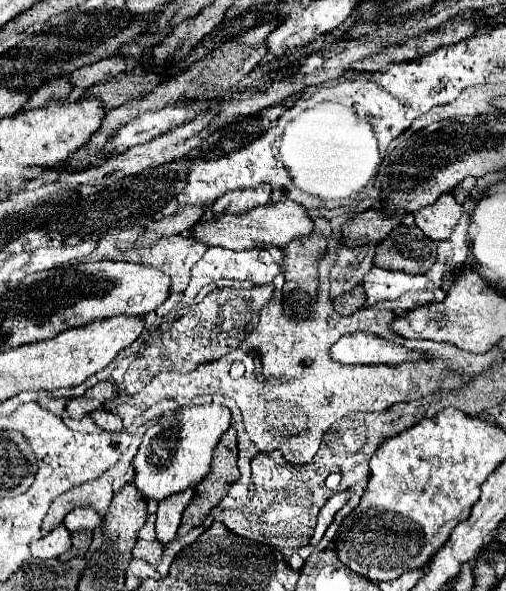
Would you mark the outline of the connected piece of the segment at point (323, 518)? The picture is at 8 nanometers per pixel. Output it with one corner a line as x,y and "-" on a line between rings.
348,488
348,490
344,490
344,492
338,492
338,494
334,494
332,498
328,498
328,502
322,506
322,510
320,510
320,514
318,514
318,524
316,524
314,536
312,536
312,540
310,540
312,544
320,542
320,538
322,538
324,532
326,532
326,528
332,524
334,514
348,502
350,492
352,492
352,488

